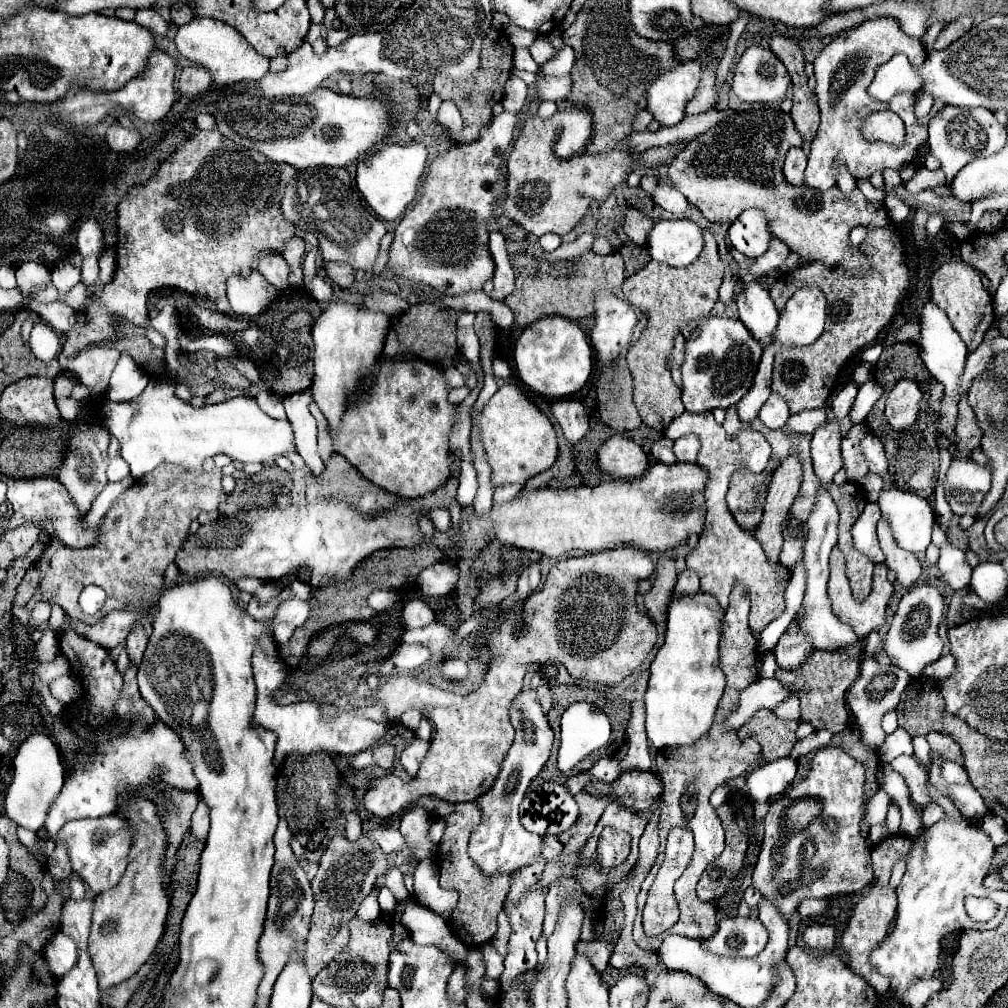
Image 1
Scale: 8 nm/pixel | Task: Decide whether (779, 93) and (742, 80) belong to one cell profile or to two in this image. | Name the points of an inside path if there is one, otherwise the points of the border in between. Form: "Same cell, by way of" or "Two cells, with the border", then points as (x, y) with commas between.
Same cell, by way of (760, 92)

